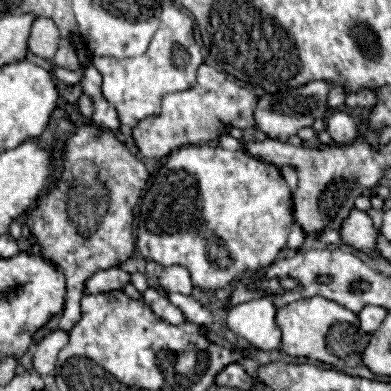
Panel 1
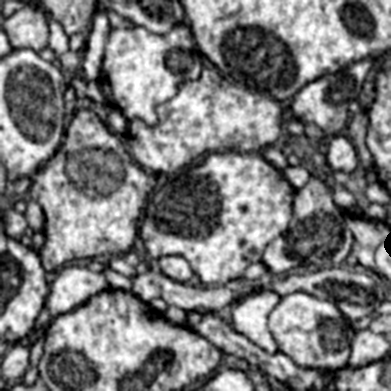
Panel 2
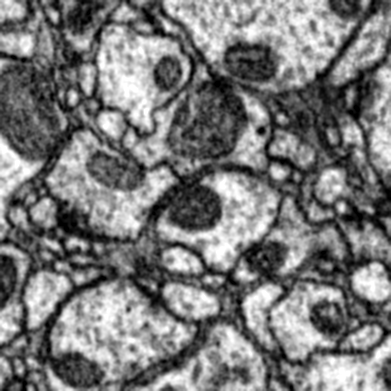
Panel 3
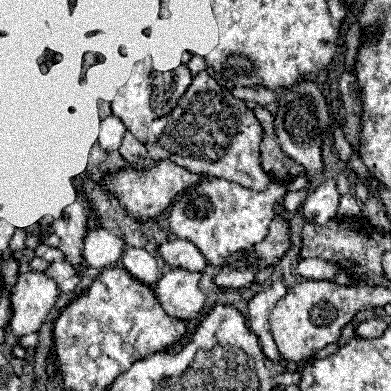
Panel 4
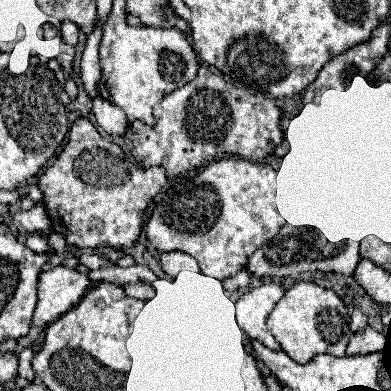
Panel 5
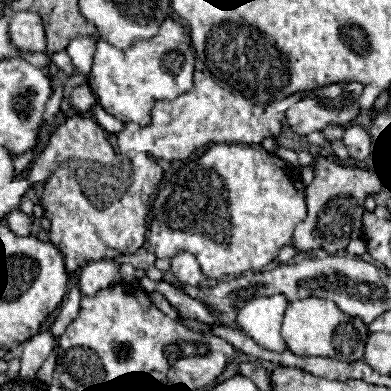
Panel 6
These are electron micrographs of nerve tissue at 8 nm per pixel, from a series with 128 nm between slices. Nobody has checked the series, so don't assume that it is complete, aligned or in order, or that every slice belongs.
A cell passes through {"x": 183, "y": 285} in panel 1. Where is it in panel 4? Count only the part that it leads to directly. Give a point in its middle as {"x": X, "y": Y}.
{"x": 178, "y": 254}

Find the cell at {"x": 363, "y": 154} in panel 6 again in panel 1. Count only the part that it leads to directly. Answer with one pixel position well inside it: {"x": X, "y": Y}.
{"x": 342, "y": 128}

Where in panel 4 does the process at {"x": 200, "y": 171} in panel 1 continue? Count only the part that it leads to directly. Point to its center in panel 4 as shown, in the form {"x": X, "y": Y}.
{"x": 219, "y": 217}

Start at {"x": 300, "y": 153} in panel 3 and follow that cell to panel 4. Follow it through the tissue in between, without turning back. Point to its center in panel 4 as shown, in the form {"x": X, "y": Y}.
{"x": 282, "y": 169}

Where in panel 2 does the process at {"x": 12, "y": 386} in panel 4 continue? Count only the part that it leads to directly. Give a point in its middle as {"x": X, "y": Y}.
{"x": 17, "y": 360}

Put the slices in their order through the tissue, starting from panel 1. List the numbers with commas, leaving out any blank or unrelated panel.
1, 6, 2, 5, 3, 4

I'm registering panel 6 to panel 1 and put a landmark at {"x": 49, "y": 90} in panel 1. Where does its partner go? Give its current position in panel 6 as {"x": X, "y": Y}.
{"x": 44, "y": 85}

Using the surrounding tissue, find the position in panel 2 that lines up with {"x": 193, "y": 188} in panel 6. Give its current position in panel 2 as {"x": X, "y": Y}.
{"x": 181, "y": 192}

